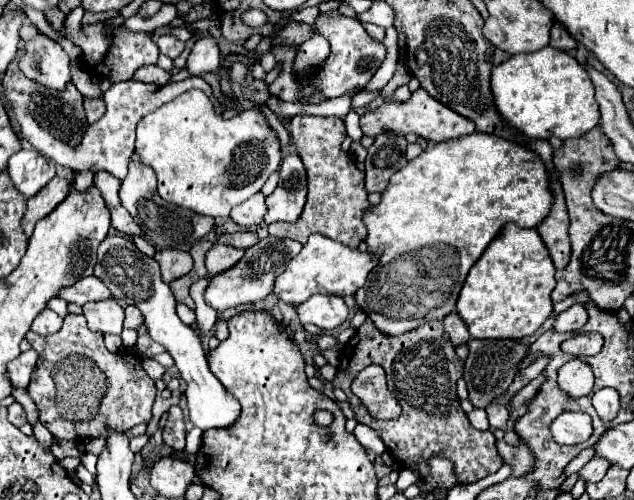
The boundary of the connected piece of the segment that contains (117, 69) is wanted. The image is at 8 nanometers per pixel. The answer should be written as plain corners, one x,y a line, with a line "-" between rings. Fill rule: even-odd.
104,24
84,26
84,36
74,38
72,42
82,48
82,54
86,58
86,66
94,74
106,76
110,82
130,80
136,68
146,66
146,64
156,64
156,60
158,60
158,46
152,42
152,38
146,32
130,34
122,26
118,26
118,28
110,28

